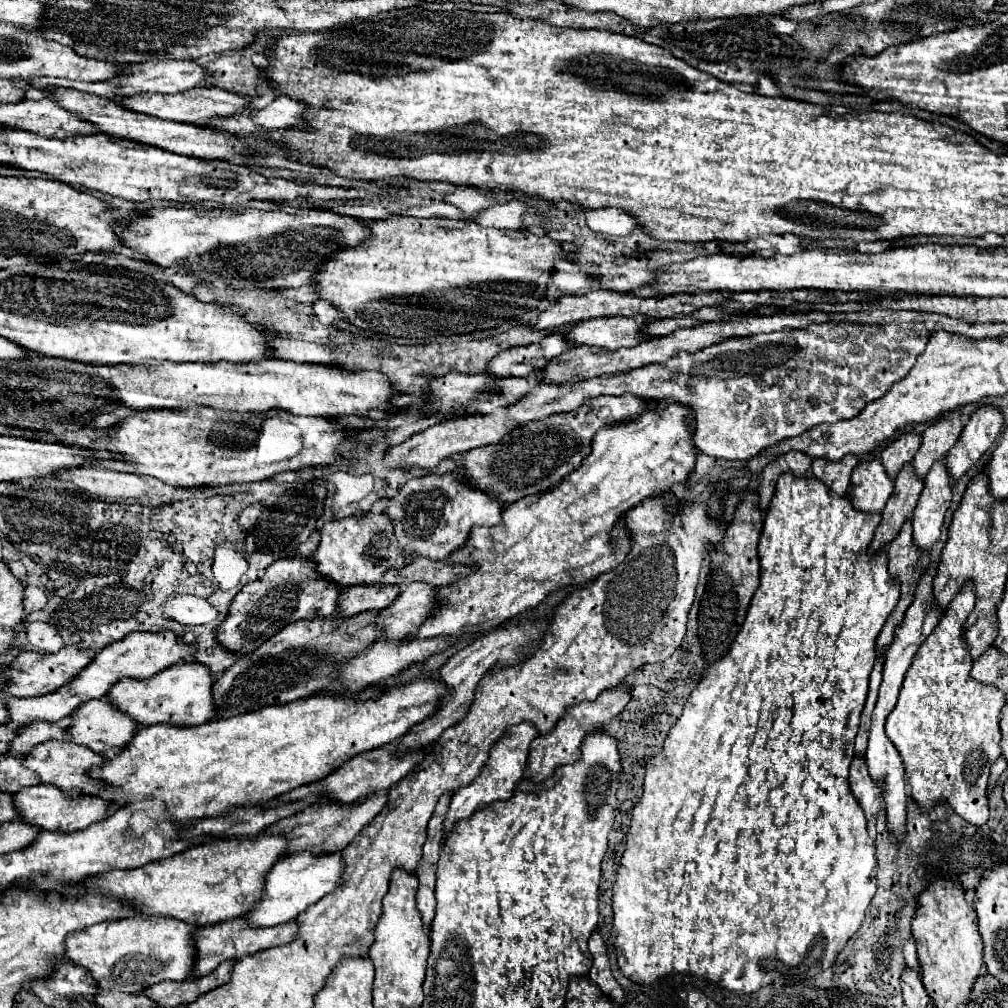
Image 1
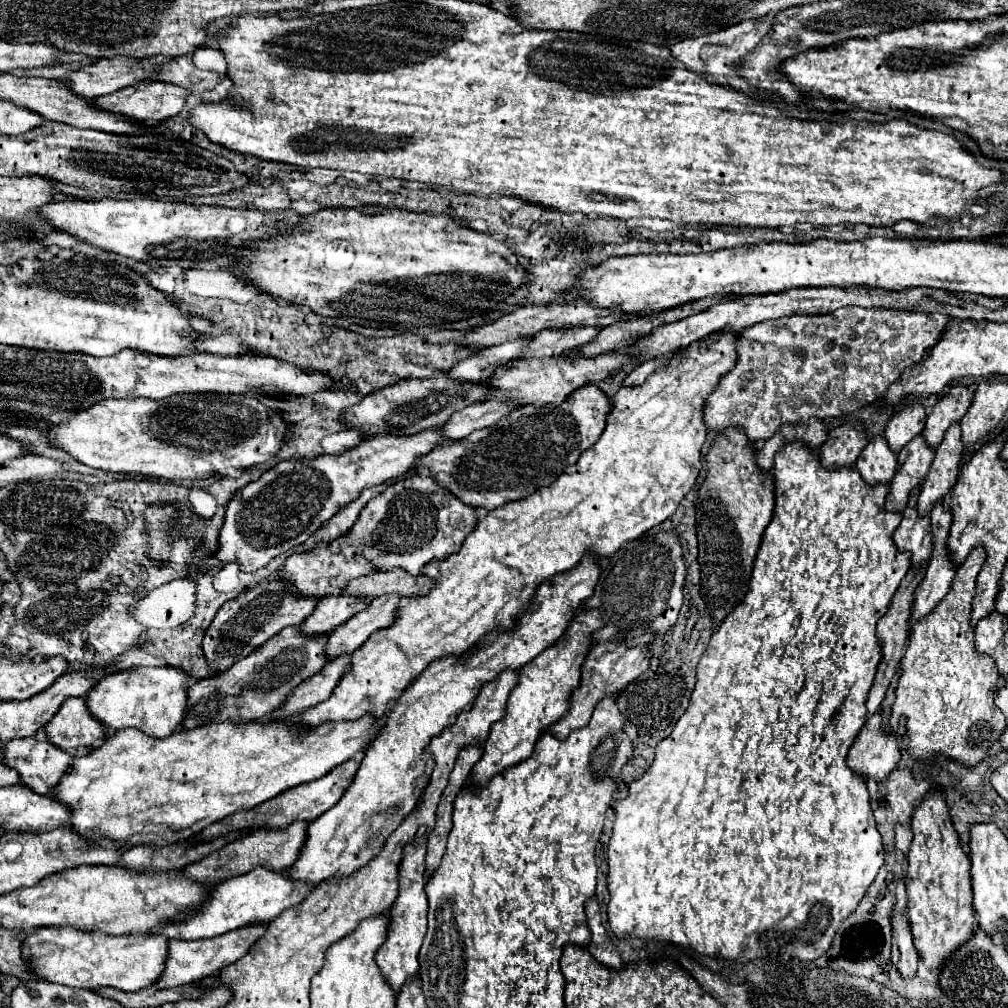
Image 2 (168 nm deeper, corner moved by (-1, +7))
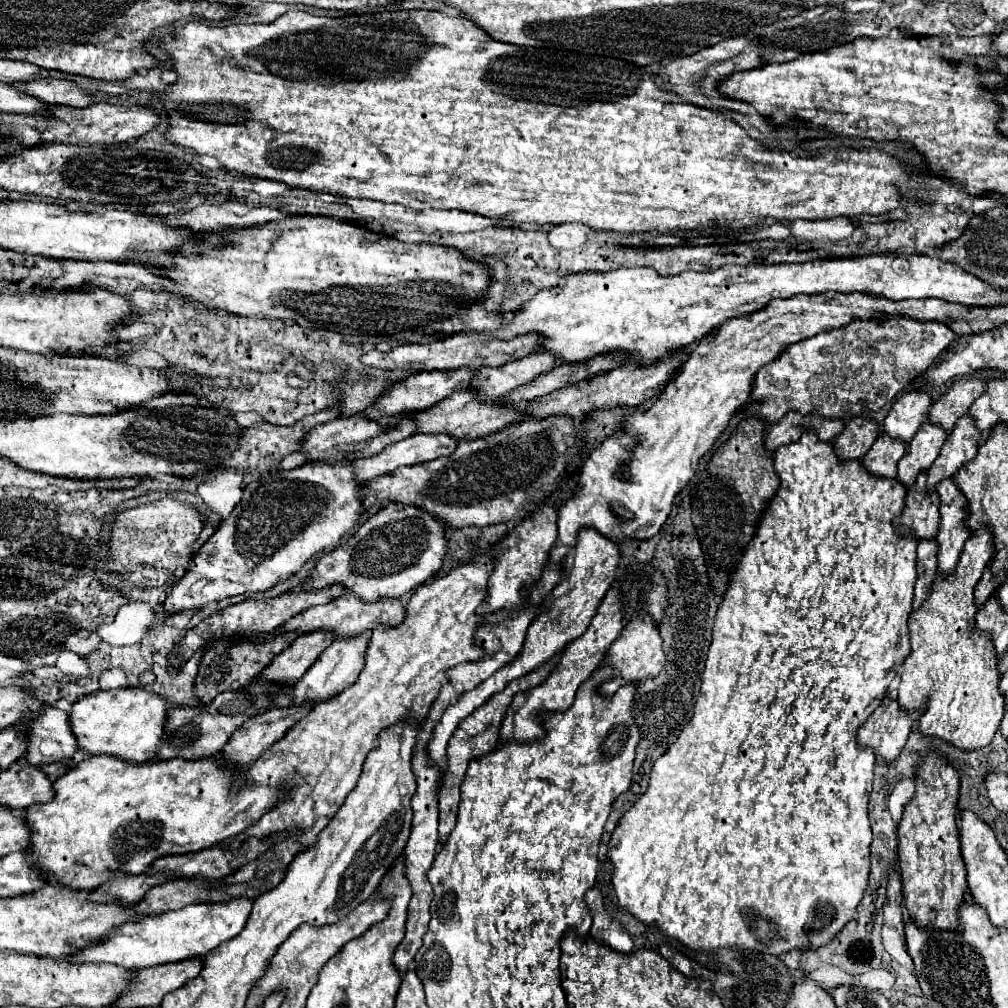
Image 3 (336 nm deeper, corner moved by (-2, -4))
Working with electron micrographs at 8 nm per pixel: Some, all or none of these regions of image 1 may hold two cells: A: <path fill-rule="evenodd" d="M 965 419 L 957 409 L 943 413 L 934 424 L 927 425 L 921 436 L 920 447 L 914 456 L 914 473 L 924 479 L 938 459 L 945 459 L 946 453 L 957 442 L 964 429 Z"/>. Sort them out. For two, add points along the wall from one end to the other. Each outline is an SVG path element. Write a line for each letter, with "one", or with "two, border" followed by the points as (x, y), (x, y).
A: one

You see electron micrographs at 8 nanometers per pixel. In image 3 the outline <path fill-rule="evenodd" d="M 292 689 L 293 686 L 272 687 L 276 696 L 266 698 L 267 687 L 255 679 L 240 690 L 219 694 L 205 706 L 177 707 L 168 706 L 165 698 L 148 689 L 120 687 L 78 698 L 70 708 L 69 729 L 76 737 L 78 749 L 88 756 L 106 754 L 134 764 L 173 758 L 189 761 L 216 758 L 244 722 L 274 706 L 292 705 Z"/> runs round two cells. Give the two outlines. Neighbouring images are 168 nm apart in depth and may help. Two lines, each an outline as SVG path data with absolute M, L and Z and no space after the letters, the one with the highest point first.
M255 679L240 690L219 694L216 699L205 706L199 704L196 707L168 706L164 734L162 734L160 746L155 751L154 760L183 758L183 760L193 761L202 758L216 758L220 750L223 750L224 744L229 742L232 733L239 730L244 722L257 714L273 709L274 706L292 705L292 689L293 686L272 687L271 690L276 692L276 696L266 698L264 690L267 690L267 687Z
M141 687L93 692L72 704L69 729L83 754L106 754L123 762L148 763L155 759L155 751L161 744L167 709L165 698Z

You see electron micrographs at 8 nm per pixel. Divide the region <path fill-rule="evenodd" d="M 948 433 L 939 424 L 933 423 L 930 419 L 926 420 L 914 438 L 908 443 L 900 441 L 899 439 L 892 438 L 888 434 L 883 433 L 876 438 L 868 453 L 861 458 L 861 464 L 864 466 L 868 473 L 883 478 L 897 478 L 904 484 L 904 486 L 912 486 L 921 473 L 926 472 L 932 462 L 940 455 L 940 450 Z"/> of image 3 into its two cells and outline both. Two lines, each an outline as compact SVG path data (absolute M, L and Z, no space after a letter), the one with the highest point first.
M926 420L914 438L907 443L906 453L898 461L897 479L904 486L912 486L921 473L926 472L940 455L948 433L939 424Z
M883 433L876 438L861 464L868 473L883 478L897 478L897 465L906 453L907 443Z

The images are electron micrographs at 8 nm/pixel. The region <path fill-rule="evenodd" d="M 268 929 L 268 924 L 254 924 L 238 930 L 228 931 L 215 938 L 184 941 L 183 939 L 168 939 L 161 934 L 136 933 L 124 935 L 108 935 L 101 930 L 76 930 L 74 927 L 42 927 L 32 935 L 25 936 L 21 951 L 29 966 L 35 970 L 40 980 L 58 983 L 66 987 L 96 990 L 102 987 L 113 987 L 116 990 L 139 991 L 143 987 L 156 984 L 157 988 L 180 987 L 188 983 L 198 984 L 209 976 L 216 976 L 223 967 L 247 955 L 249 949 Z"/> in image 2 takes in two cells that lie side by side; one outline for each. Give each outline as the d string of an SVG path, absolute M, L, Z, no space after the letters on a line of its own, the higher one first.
M254 924L238 930L228 931L224 935L216 935L215 938L196 939L184 941L183 939L170 939L168 941L168 956L165 971L156 981L157 988L180 987L188 983L198 984L209 976L216 976L223 967L247 955L249 949L268 929L268 924Z
M42 927L32 935L25 936L21 951L29 966L35 970L40 980L58 983L66 987L96 990L113 987L116 990L139 991L143 987L156 984L165 971L168 956L168 938L161 934L136 933L108 935L101 930L76 930L74 927Z

